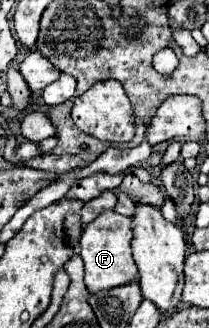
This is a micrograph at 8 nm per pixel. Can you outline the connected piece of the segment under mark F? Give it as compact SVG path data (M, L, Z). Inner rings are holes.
M114 209L100 213L100 217L96 217L92 223L84 227L82 237L80 237L80 247L82 247L80 257L84 261L84 273L86 273L84 283L90 293L98 293L102 289L112 289L112 287L122 287L138 279L138 269L130 253L130 239L132 239L130 217L120 215Z

